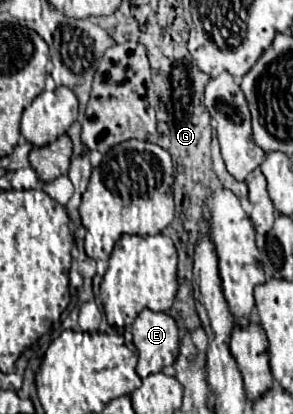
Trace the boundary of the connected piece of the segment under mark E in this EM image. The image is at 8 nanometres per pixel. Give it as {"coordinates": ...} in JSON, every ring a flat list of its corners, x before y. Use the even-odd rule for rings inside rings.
{"coordinates":[[143,310,133,322,133,344,139,350,137,374,141,378,171,366,179,354,179,330,165,312]]}

